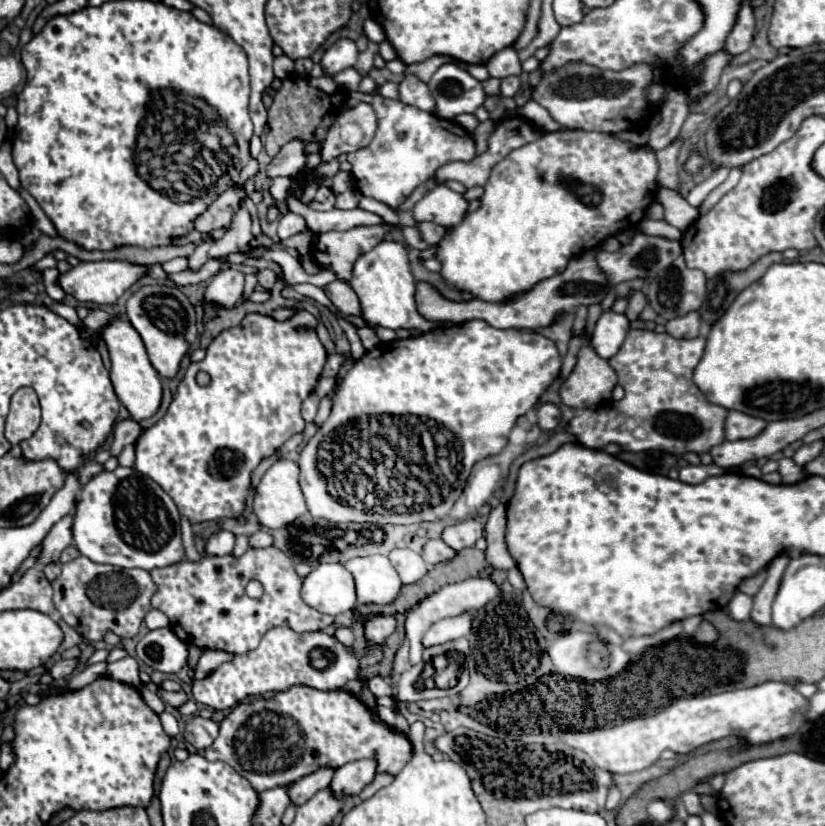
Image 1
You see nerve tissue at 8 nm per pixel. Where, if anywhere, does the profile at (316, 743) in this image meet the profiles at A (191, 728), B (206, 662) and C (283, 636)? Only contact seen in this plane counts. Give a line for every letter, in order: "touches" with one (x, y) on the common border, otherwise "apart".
A: touches (214, 738)
B: apart
C: touches (286, 689)

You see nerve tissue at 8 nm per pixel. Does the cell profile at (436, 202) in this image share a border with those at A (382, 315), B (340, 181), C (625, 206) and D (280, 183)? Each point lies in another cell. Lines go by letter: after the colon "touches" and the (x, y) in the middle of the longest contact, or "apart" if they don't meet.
A: apart
B: apart
C: touches (461, 221)
D: apart

